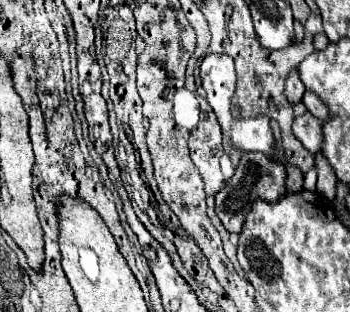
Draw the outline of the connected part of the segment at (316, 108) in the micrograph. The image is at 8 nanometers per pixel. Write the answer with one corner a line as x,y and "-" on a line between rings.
306,90
302,102
306,104
310,114
314,114
320,120
326,120
326,108
322,108
322,102
320,102
320,98
314,92

